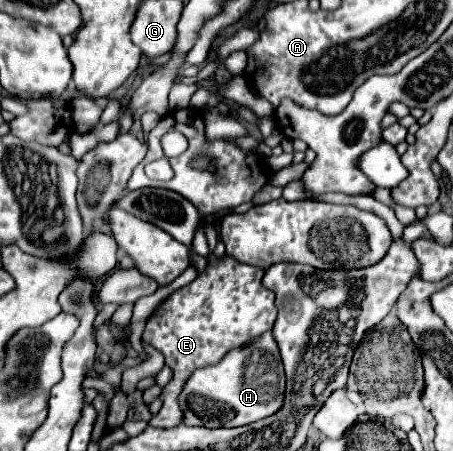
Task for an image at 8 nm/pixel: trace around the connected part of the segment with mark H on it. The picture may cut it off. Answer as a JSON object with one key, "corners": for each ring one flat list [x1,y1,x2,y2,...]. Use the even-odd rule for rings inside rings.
{"corners":[[272,331,254,339,254,343,232,349,218,365,194,371,188,379,180,403,186,411,186,425,204,427,240,427,266,419,282,409,284,403,284,367,274,343],[254,353,254,365,252,365]]}

